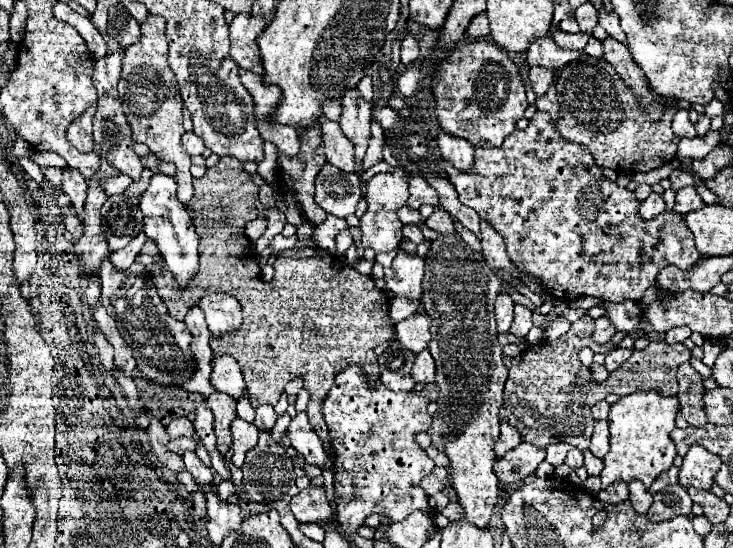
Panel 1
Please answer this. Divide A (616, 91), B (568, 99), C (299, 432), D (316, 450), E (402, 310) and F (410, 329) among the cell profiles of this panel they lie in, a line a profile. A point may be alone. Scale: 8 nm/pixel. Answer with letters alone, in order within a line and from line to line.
A B
C D
E
F

